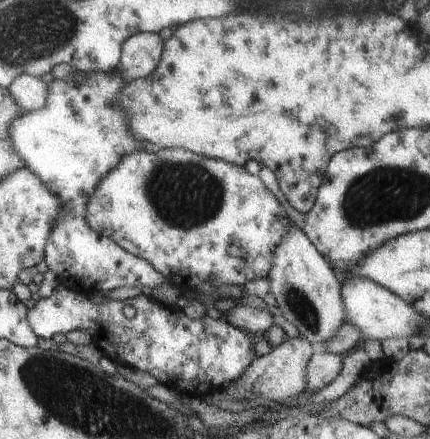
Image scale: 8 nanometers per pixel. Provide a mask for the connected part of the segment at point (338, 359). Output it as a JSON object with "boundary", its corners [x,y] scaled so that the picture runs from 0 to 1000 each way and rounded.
{"boundary":[[[733,797],[714,834],[714,882],[709,891],[740,891],[779,868],[795,841],[800,809]]]}

